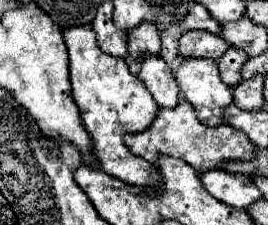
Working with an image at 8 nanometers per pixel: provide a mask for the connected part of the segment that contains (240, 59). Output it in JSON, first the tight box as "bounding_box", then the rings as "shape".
{"bounding_box":[219,46,247,88],"shape":[[[231,46],[225,56],[219,60],[219,72],[221,72],[221,80],[225,84],[229,84],[231,88],[235,88],[243,78],[241,78],[241,68],[247,62],[247,54],[235,46]]]}

